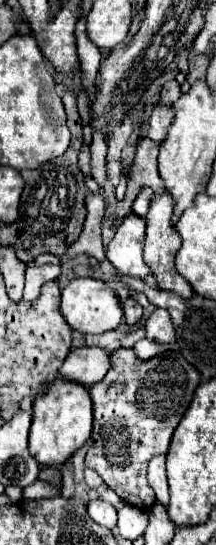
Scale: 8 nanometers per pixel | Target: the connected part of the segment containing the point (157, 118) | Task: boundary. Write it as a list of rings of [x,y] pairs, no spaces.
[[[154,107],[152,111],[152,117],[150,117],[150,131],[148,131],[148,137],[154,139],[156,143],[162,143],[162,139],[166,137],[166,131],[168,131],[168,125],[172,121],[172,109],[170,107]]]

